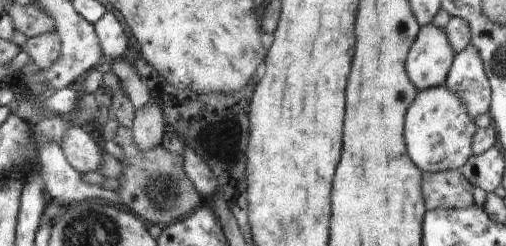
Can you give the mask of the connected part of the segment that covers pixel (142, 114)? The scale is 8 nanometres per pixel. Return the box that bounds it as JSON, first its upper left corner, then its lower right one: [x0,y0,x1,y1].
[130,97,166,151]

